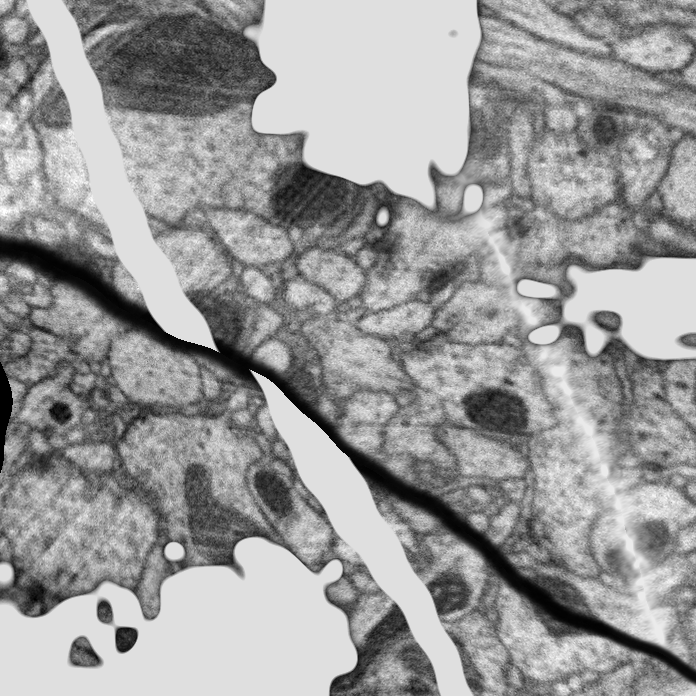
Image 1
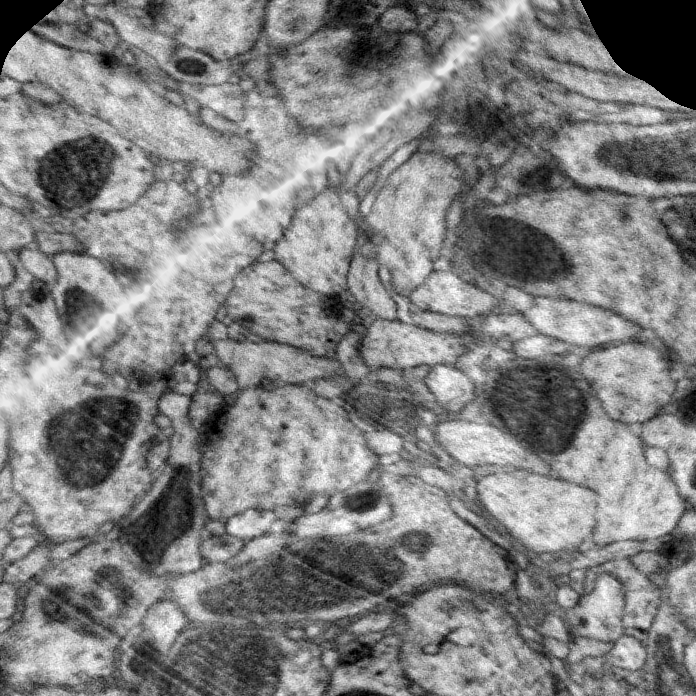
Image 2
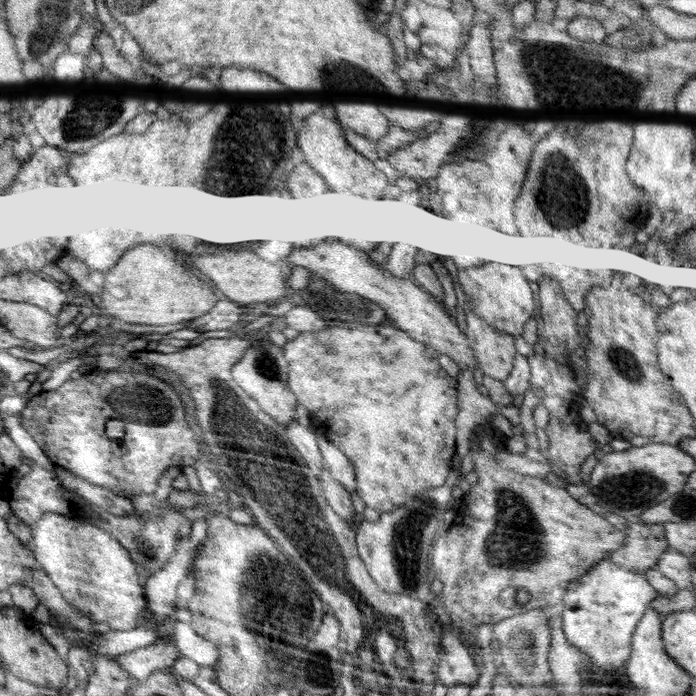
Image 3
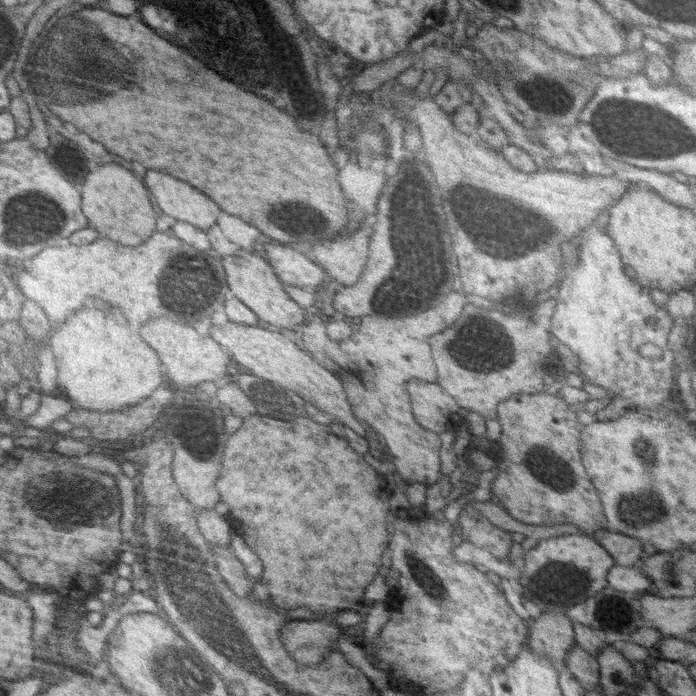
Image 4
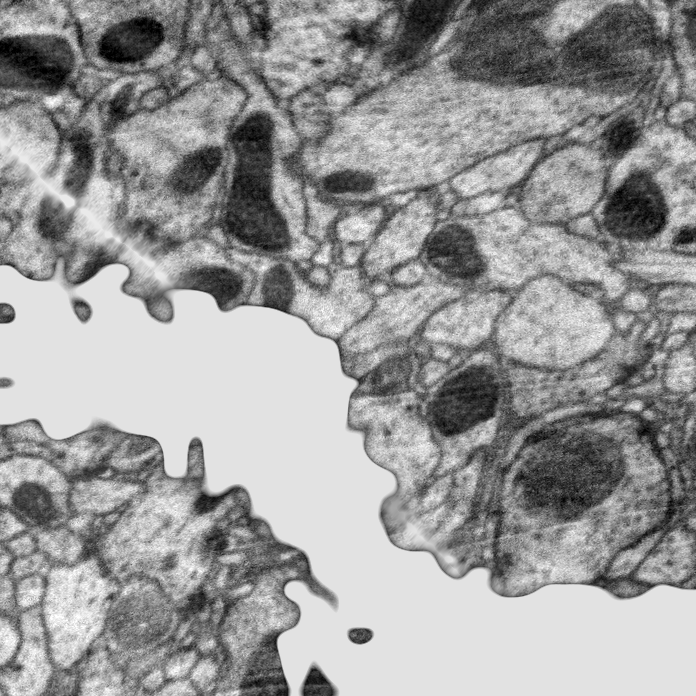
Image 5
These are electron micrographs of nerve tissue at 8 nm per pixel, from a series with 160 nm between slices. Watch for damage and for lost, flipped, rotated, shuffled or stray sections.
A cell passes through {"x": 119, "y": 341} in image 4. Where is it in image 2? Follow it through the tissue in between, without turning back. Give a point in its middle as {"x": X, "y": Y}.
{"x": 545, "y": 515}

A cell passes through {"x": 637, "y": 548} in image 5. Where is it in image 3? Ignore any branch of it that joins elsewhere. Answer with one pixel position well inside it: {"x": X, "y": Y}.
{"x": 104, "y": 498}

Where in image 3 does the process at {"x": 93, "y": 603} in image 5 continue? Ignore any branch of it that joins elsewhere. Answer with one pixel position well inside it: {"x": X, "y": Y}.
{"x": 607, "y": 603}

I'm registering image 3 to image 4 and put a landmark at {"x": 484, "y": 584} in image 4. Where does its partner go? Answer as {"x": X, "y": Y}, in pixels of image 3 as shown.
{"x": 559, "y": 489}

